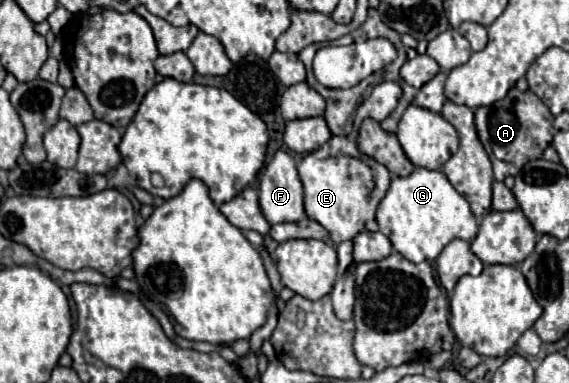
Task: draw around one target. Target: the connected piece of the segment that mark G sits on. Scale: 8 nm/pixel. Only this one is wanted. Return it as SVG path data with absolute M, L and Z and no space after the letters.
M416 168L406 178L392 178L386 196L378 204L376 222L380 232L392 242L392 248L414 264L436 260L448 242L456 238L470 242L478 232L476 218L466 198L456 192L442 172L426 168Z

